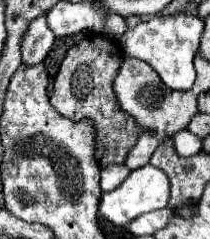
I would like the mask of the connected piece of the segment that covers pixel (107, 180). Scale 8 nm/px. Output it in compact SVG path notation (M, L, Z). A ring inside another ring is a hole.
M111 165L111 167L105 167L101 169L101 189L107 193L107 191L113 191L117 189L129 175L131 171L125 167L125 165Z

